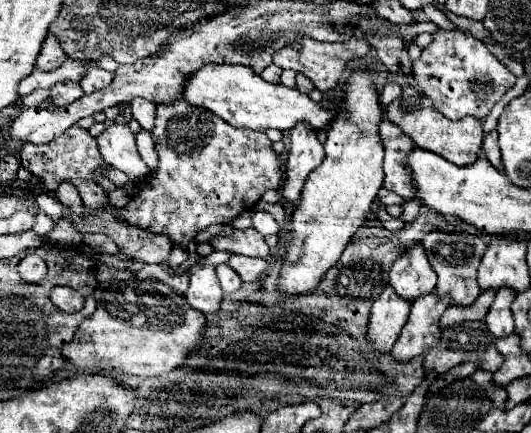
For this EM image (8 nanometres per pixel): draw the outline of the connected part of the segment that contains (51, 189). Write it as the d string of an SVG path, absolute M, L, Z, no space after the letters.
M74 125L48 145L24 143L20 149L20 163L24 169L28 169L30 173L34 171L40 179L44 179L42 183L48 193L56 193L60 183L72 183L78 189L84 207L88 207L88 209L106 209L108 207L106 191L98 185L98 181L92 181L94 171L104 167L104 159L96 147L96 139L88 133L88 129Z

